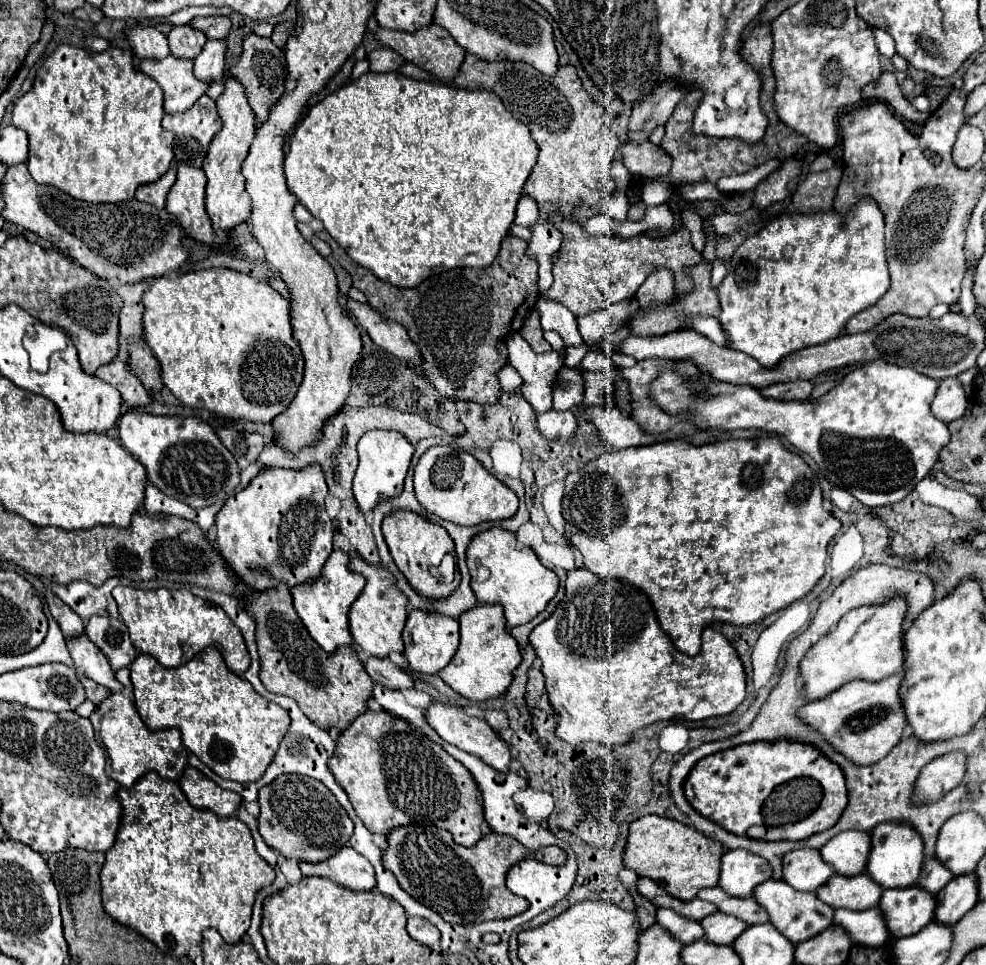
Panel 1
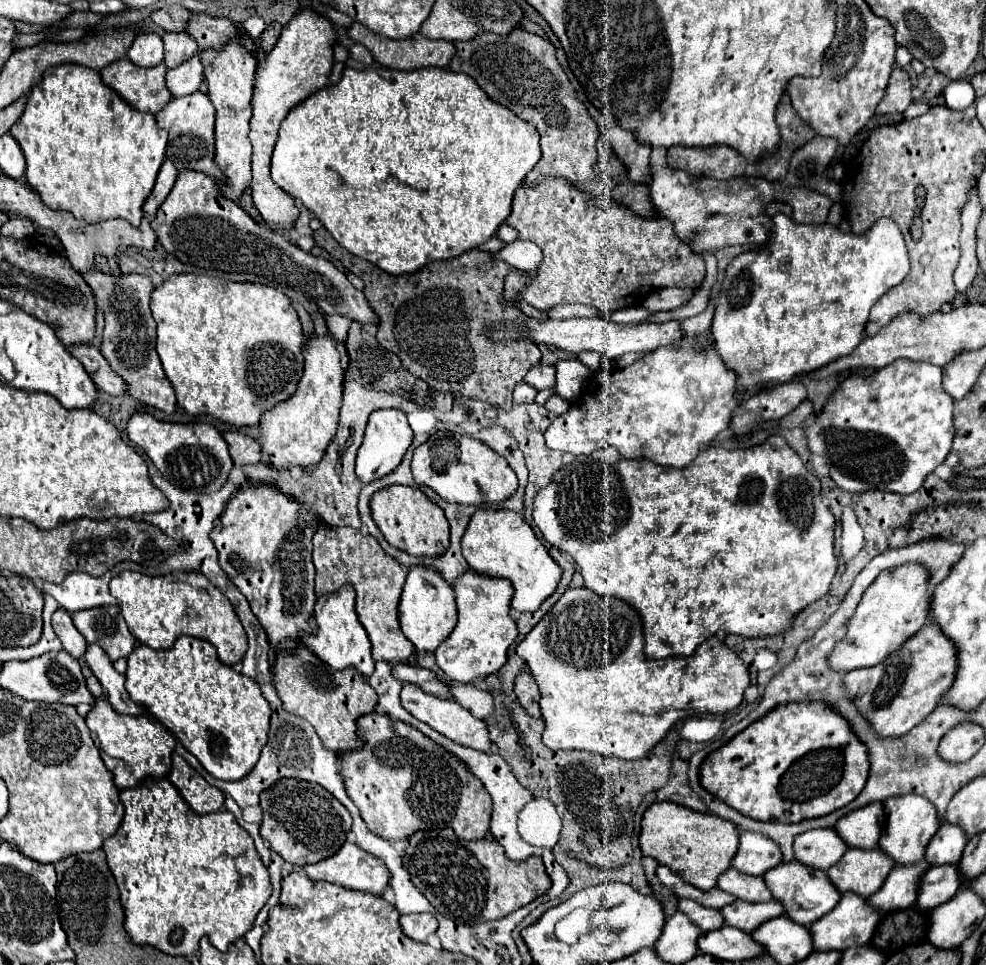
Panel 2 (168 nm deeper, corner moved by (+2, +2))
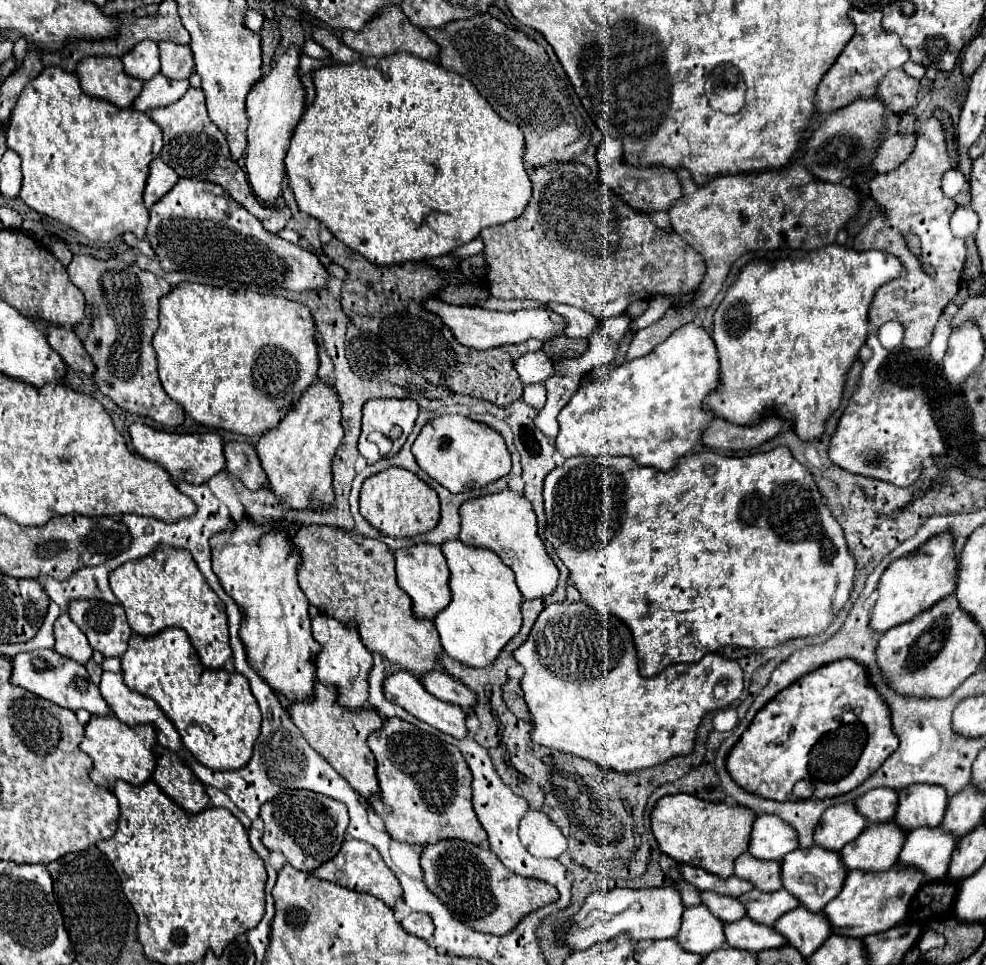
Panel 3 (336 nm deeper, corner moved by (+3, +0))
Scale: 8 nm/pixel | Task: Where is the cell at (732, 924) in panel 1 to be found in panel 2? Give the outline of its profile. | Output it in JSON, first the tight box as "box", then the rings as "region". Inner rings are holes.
{"box":[722,903,782,931],"region":[[[732,903],[722,907],[722,917],[724,917],[724,925],[728,927],[736,927],[740,931],[754,931],[758,925],[780,917],[782,915],[782,907],[778,907],[778,903]]]}

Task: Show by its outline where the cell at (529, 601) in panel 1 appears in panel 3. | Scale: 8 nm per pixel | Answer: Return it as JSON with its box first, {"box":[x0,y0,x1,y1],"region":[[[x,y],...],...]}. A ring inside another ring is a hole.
{"box":[459,487,559,599],"region":[[[507,487],[499,493],[465,501],[465,505],[459,507],[459,515],[461,515],[459,539],[467,545],[487,547],[495,551],[501,557],[501,561],[515,573],[515,583],[525,599],[553,593],[559,569],[547,555],[545,545],[537,535],[535,511],[531,503],[525,499],[525,495],[519,495]]]}

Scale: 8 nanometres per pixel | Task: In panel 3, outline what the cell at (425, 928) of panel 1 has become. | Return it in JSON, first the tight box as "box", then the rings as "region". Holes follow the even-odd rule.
{"box":[401,913,433,941],"region":[[[409,913],[401,921],[401,925],[405,931],[409,931],[411,935],[417,935],[425,941],[431,941],[431,937],[433,937],[433,921],[427,913]]]}

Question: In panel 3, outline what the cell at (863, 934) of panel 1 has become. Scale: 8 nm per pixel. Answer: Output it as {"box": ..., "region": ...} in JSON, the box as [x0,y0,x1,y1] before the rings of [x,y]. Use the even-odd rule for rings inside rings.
{"box":[899,825,957,881],"region":[[[941,825],[937,827],[917,827],[913,831],[909,831],[907,841],[903,845],[903,851],[899,855],[899,861],[903,865],[913,865],[917,869],[921,869],[925,873],[927,881],[937,881],[937,877],[945,877],[947,869],[949,869],[949,861],[951,861],[951,853],[957,845],[957,837],[949,831],[945,831]]]}

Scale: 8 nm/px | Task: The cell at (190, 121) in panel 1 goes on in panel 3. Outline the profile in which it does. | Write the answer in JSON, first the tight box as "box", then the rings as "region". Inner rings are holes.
{"box":[149,87,291,233],"region":[[[191,87],[179,101],[175,101],[175,103],[171,103],[167,107],[153,109],[149,115],[161,127],[161,131],[163,131],[161,157],[163,157],[163,161],[169,167],[173,167],[177,171],[179,177],[197,179],[197,181],[211,181],[211,183],[221,185],[237,203],[241,203],[255,217],[259,217],[259,221],[263,221],[265,229],[271,231],[271,233],[277,233],[277,231],[281,231],[287,225],[287,221],[291,219],[289,207],[285,207],[285,209],[275,209],[275,205],[265,207],[251,193],[251,187],[247,183],[247,177],[245,177],[243,169],[229,155],[229,147],[227,147],[227,141],[225,141],[223,133],[207,117],[203,89]]]}

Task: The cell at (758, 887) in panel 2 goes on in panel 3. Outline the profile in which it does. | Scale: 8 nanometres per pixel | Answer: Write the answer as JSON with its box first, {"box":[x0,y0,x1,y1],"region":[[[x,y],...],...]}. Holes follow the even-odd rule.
{"box":[735,851,783,891],"region":[[[749,851],[737,857],[735,861],[735,875],[741,879],[753,881],[757,889],[777,891],[783,887],[781,881],[781,861],[763,861],[755,859]]]}

